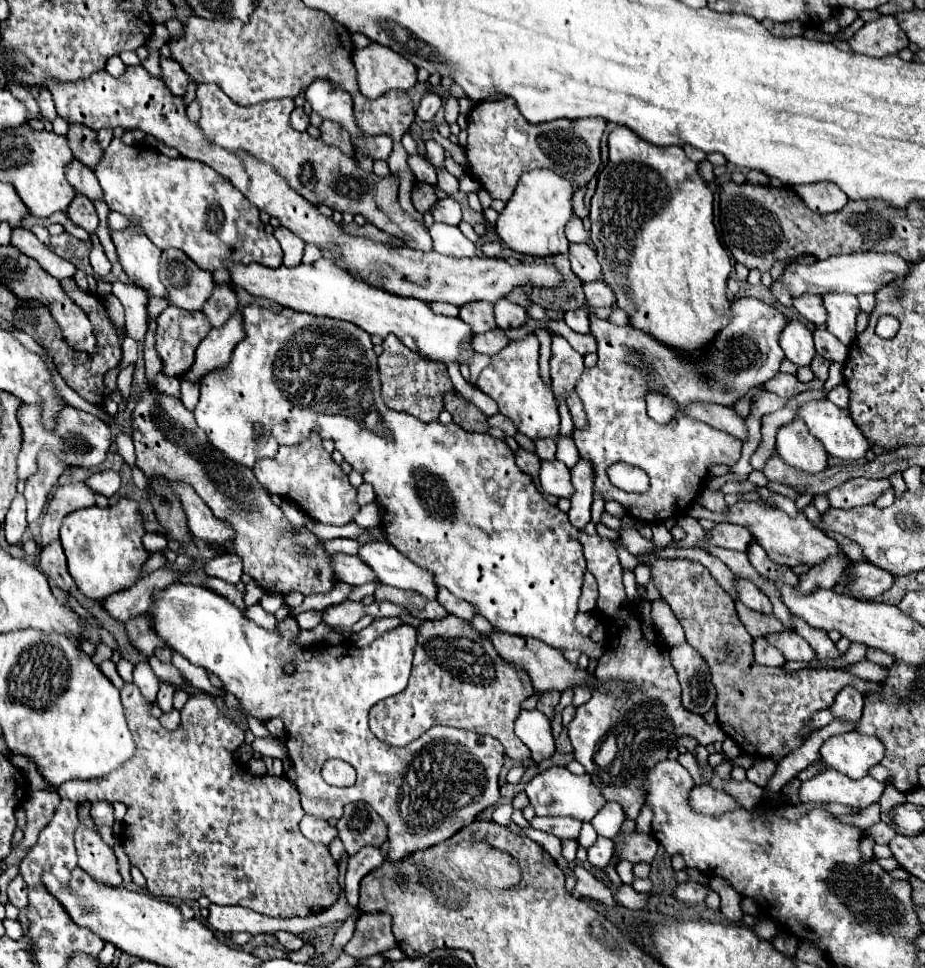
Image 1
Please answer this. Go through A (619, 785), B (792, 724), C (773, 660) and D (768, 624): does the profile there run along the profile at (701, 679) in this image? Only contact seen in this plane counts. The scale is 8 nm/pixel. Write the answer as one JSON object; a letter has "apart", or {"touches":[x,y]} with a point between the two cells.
{"A":{"touches":[680,689]},"B":{"touches":[707,666]},"C":"apart","D":"apart"}

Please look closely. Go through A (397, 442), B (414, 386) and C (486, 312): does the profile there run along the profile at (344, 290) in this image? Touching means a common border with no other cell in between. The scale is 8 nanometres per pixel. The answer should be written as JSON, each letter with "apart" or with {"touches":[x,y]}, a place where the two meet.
{"A":{"touches":[331,318]},"B":{"touches":[414,350]},"C":{"touches":[466,323]}}

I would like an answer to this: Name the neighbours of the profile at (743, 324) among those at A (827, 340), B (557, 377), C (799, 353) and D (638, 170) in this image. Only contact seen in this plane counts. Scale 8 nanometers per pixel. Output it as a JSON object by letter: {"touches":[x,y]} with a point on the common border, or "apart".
{"A":"apart","B":{"touches":[579,378]},"C":{"touches":[779,341]},"D":{"touches":[672,348]}}

